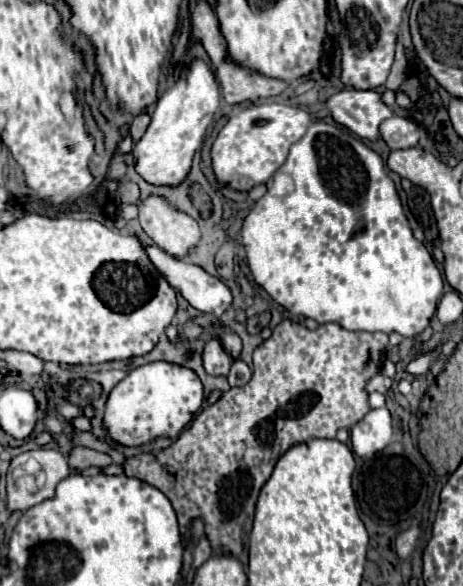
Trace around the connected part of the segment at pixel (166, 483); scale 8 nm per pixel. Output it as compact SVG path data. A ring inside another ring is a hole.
M283 320L283 322L273 330L273 336L271 336L269 340L265 340L265 342L253 352L253 378L251 378L245 386L241 386L241 388L231 388L229 392L225 392L225 394L221 396L221 400L219 400L217 404L207 406L201 414L197 414L197 418L191 422L191 426L189 426L187 430L181 432L179 440L177 440L173 446L169 446L169 448L165 448L165 450L161 450L161 452L157 452L157 454L149 452L149 454L139 454L139 456L129 458L129 460L125 462L125 474L127 474L127 476L133 476L133 478L139 478L139 480L143 480L143 482L149 482L149 484L153 484L155 488L159 488L159 490L173 502L173 506L181 510L181 516L183 516L183 518L203 518L203 520L205 520L205 534L207 534L207 538L209 538L209 542L211 542L211 546L213 546L215 552L229 552L229 554L239 556L241 550L243 550L243 542L245 542L245 538L247 538L247 534L251 532L251 526L253 526L257 496L259 496L261 488L265 486L265 482L269 480L269 476L271 476L273 466L277 464L277 460L279 460L289 448L293 448L293 446L297 446L297 444L303 444L303 442L307 442L309 438L335 438L337 430L341 430L341 428L345 428L345 430L353 428L353 426L369 412L367 382L369 382L369 380L379 372L379 368L381 368L381 362L375 362L373 356L371 356L371 352L385 352L385 350L387 350L387 334L381 334L381 332L349 332L349 330L345 330L345 328L339 326L339 324L323 324L323 326L319 326L317 330L309 330L309 328L305 328L305 326L301 326L301 324L295 324L295 322L291 322L291 320ZM249 450L255 452L255 462L247 462L247 460L245 460L245 454L247 454Z

